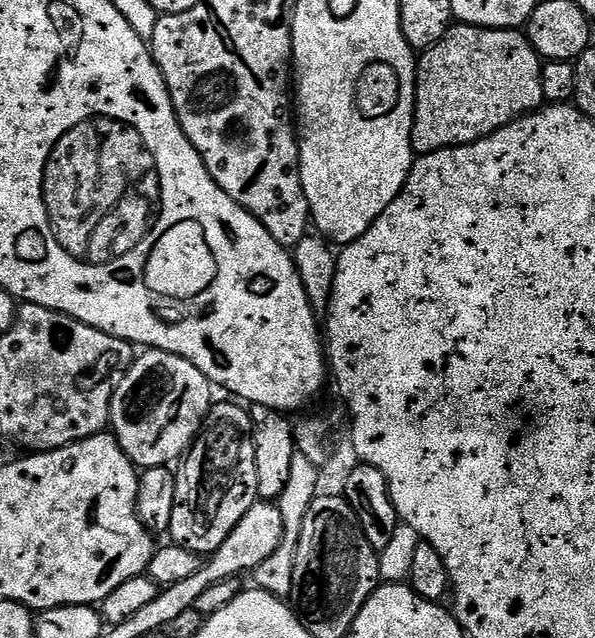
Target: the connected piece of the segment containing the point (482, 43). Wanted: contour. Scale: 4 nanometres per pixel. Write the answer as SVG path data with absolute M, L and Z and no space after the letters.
M453 24L448 34L443 37L434 47L423 50L419 54L416 67L416 111L413 115L412 127L412 150L416 155L433 153L439 149L453 149L459 145L469 145L475 141L481 141L483 137L488 137L494 131L506 127L511 121L524 116L525 113L535 113L537 109L545 104L542 95L542 79L540 71L542 68L542 58L536 52L527 36L523 32L514 29L479 29L477 25Z

